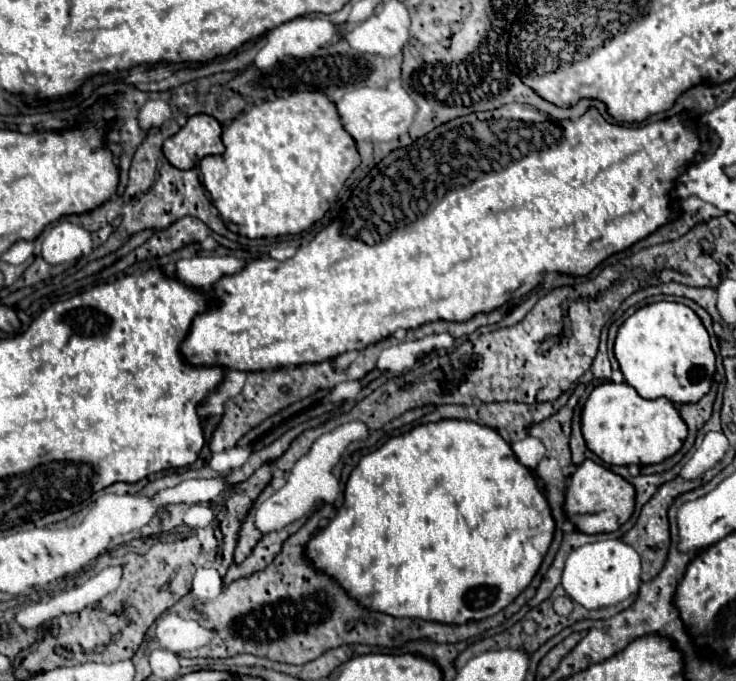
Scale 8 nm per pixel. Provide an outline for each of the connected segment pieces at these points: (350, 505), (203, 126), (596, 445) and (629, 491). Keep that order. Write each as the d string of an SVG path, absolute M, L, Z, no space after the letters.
M441 419L437 423L417 425L405 435L393 437L377 451L361 457L359 465L353 469L345 485L343 507L337 511L331 523L311 539L311 545L307 545L307 549L311 549L311 561L315 561L315 565L323 565L323 569L327 569L331 577L339 577L339 581L343 581L343 589L347 589L347 593L351 593L351 597L355 597L361 605L367 605L367 609L379 609L383 613L391 613L393 617L419 617L425 621L463 623L491 617L513 603L515 597L535 577L553 535L555 521L547 497L537 487L537 479L533 477L533 473L519 463L511 445L503 441L503 437L495 429L487 429L485 425L479 425L475 421Z
M193 115L185 127L163 143L167 161L177 169L193 169L207 155L221 155L221 125L215 117Z
M607 381L595 387L583 407L581 421L587 445L591 445L591 451L609 465L661 463L667 457L673 457L687 437L687 425L667 397L643 399L627 383Z
M587 459L571 475L565 495L567 517L583 533L611 533L619 529L635 509L635 487L621 475L605 469L603 465Z

